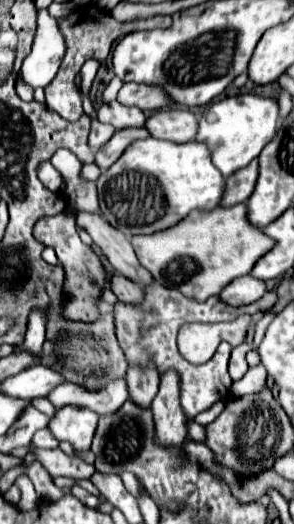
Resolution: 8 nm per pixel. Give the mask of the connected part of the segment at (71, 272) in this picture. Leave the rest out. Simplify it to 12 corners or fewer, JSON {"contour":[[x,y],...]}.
{"contour":[[71,211],[41,217],[33,237],[55,249],[67,319],[95,321],[107,283]]}

